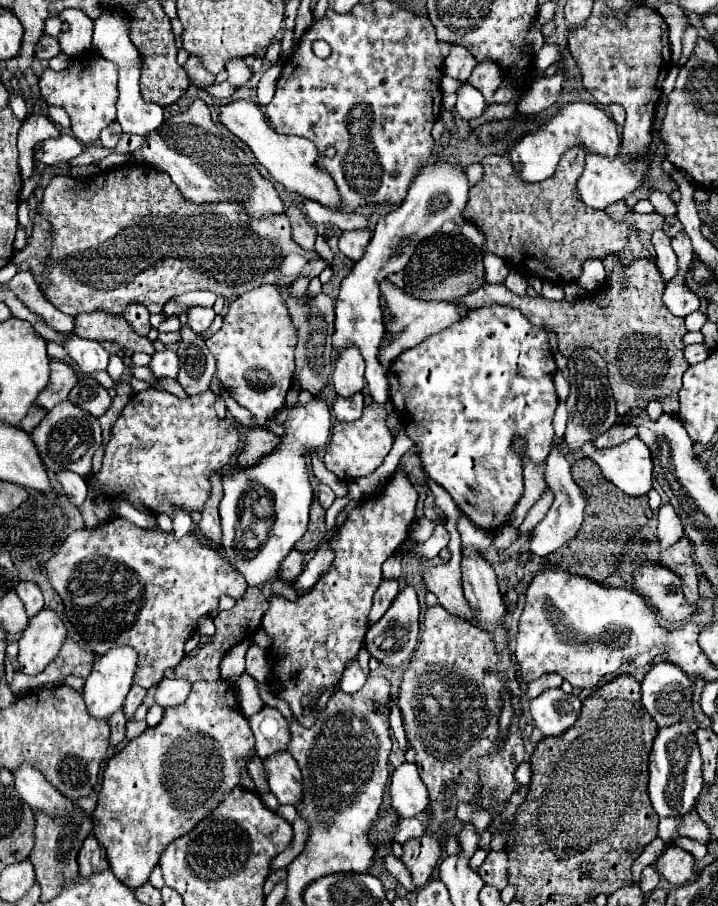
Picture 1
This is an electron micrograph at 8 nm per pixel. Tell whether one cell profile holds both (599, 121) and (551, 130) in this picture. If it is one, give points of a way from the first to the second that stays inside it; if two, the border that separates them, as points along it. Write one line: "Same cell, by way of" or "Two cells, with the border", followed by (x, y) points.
Same cell, by way of (557, 126)

